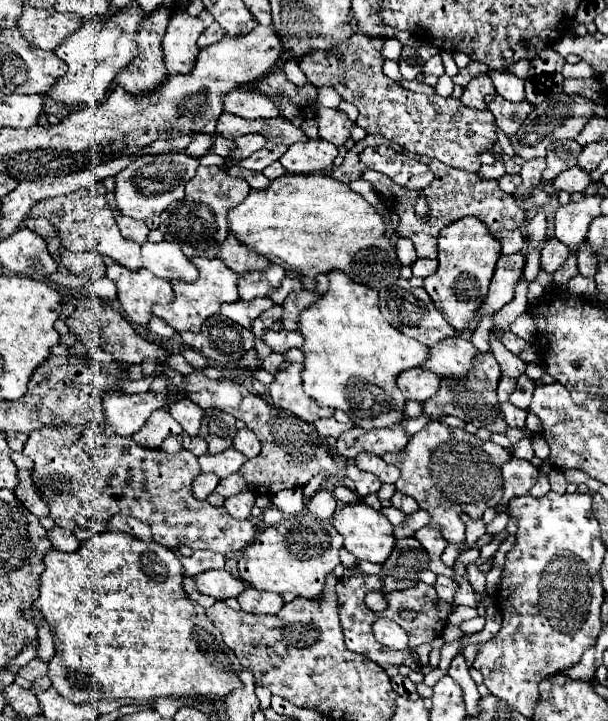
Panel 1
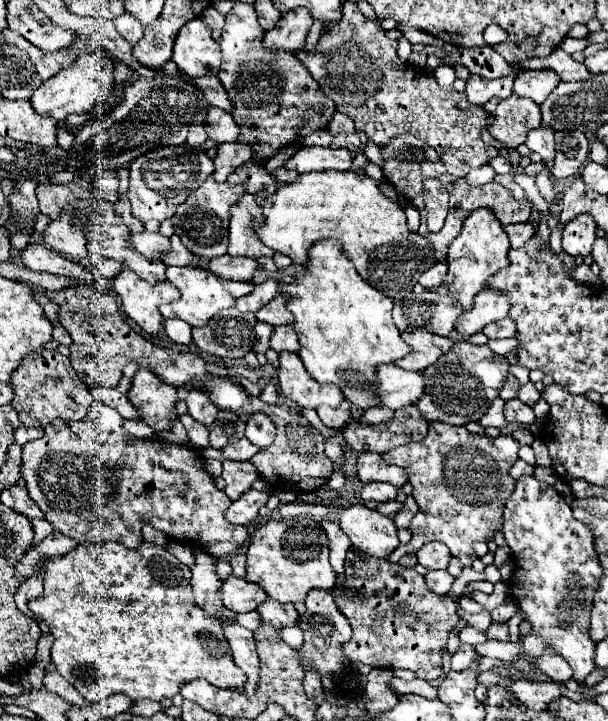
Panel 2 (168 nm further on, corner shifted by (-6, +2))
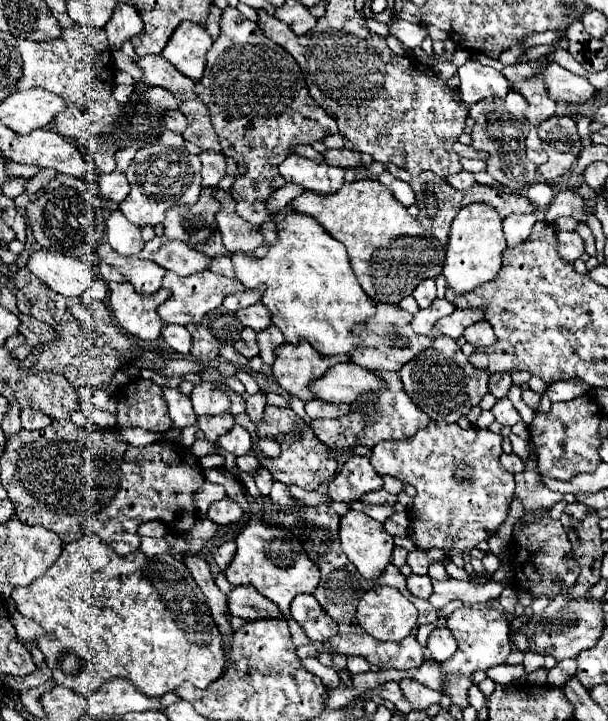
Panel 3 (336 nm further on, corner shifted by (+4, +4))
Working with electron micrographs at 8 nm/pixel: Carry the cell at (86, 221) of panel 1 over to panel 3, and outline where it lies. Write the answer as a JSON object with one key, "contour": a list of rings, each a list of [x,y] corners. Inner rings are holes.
{"contour":[[[107,243],[99,247],[99,259],[113,265],[125,279],[135,287],[141,295],[153,295],[161,289],[161,279],[165,277],[165,269],[157,267],[157,263],[143,261],[139,257],[123,257],[117,255]]]}

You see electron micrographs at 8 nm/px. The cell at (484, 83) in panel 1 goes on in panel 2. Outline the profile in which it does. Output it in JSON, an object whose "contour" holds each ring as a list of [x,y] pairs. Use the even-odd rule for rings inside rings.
{"contour":[[[471,75],[467,79],[467,99],[473,105],[485,105],[491,97],[509,97],[513,93],[513,77],[499,77],[499,79],[487,79],[487,77],[479,77],[479,75]]]}

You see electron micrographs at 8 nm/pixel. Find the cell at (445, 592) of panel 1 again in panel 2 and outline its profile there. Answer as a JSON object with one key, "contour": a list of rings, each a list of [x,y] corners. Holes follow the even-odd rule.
{"contour":[[[429,571],[425,575],[425,581],[427,581],[431,591],[435,591],[439,595],[447,595],[451,591],[451,587],[453,587],[455,577],[449,571]]]}

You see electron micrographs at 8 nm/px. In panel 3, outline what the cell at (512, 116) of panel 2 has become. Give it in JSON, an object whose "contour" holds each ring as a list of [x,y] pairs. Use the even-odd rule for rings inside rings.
{"contour":[[[509,91],[505,99],[493,99],[493,97],[489,97],[489,99],[481,101],[481,103],[475,103],[469,109],[469,115],[475,119],[475,127],[473,127],[473,133],[471,133],[471,147],[475,151],[485,151],[489,155],[489,159],[485,163],[487,165],[485,171],[495,179],[497,187],[507,187],[513,193],[523,193],[527,187],[531,187],[531,185],[537,183],[537,165],[531,163],[527,159],[527,155],[525,155],[525,149],[527,149],[525,147],[525,139],[527,139],[527,133],[531,129],[529,119],[525,117],[525,111],[527,111],[525,99],[521,99],[521,95],[517,95],[517,91]]]}

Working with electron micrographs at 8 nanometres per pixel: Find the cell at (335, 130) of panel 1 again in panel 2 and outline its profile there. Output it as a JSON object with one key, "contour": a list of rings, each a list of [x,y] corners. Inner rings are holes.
{"contour":[[[351,131],[351,133],[337,133],[331,141],[333,147],[345,147],[349,151],[363,151],[367,143],[367,135],[361,131]]]}

